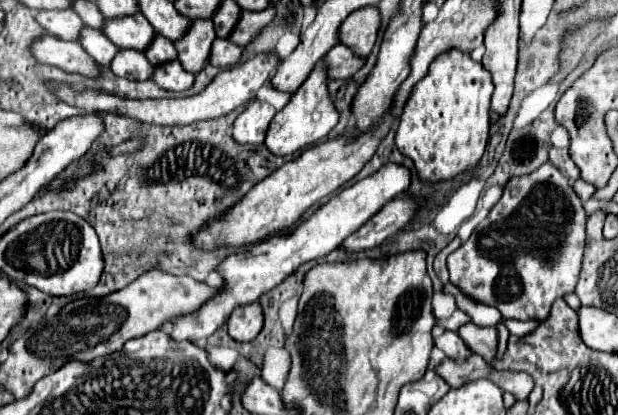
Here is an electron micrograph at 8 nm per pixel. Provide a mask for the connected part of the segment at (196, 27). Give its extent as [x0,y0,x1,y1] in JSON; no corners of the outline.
[174,19,216,73]

